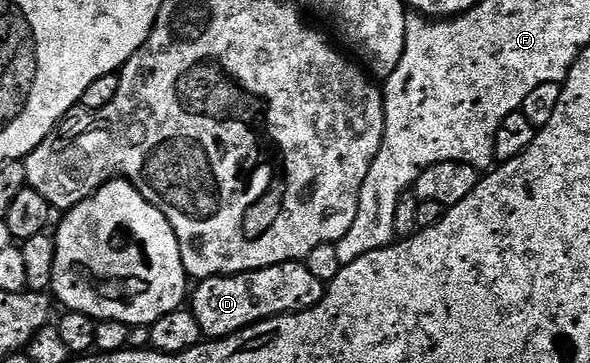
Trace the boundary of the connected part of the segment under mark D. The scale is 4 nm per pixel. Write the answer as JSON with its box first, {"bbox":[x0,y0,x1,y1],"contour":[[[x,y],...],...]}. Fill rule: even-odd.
{"bbox":[191,261,326,339],"contour":[[[304,261],[284,262],[258,270],[244,270],[242,274],[223,274],[202,278],[192,287],[191,309],[206,339],[225,338],[264,318],[293,314],[317,306],[325,295],[326,283],[315,280],[307,272]]]}

